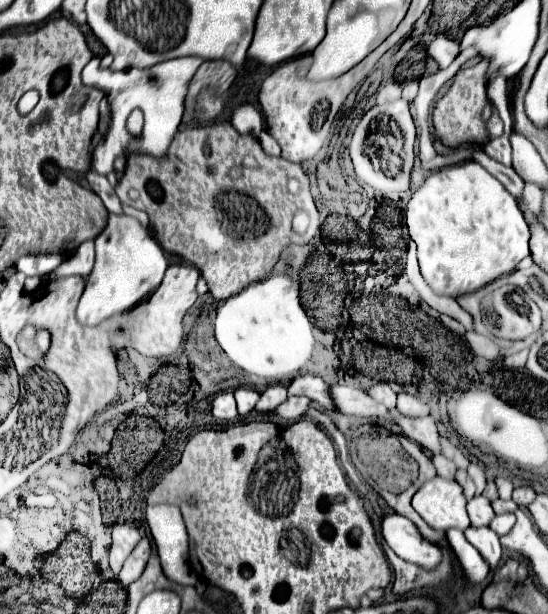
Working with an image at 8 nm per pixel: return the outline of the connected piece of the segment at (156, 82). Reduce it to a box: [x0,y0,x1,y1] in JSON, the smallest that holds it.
[82,56,202,174]

